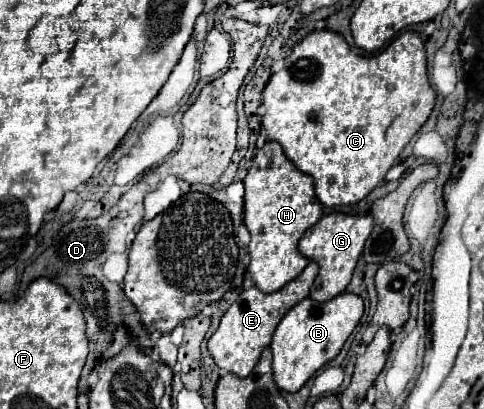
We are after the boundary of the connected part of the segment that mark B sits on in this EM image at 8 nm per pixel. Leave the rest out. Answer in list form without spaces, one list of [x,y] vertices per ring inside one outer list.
[[[340,293],[338,297],[318,303],[312,299],[304,299],[298,305],[294,305],[278,323],[270,351],[274,355],[272,359],[272,375],[274,383],[284,393],[296,393],[302,389],[302,385],[328,361],[332,361],[350,333],[356,329],[360,317],[364,313],[364,301],[354,293]]]

